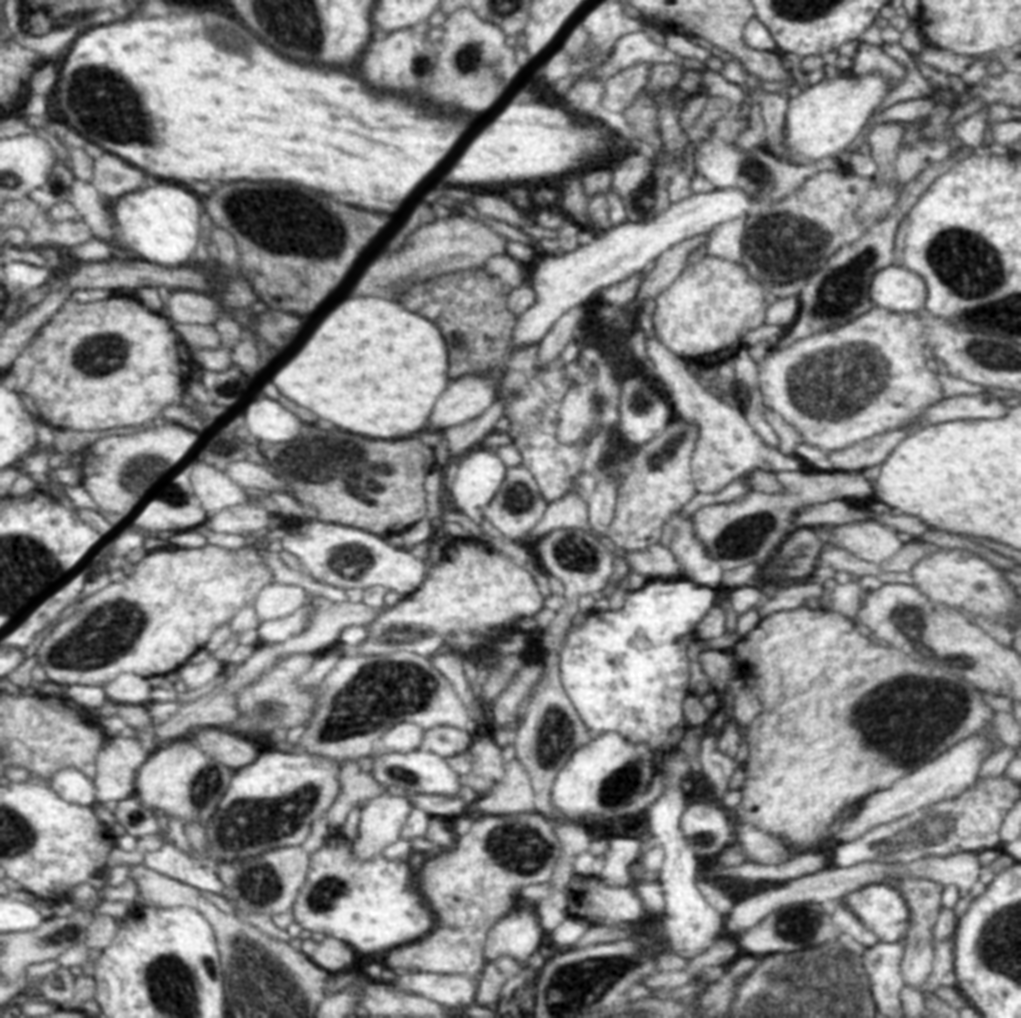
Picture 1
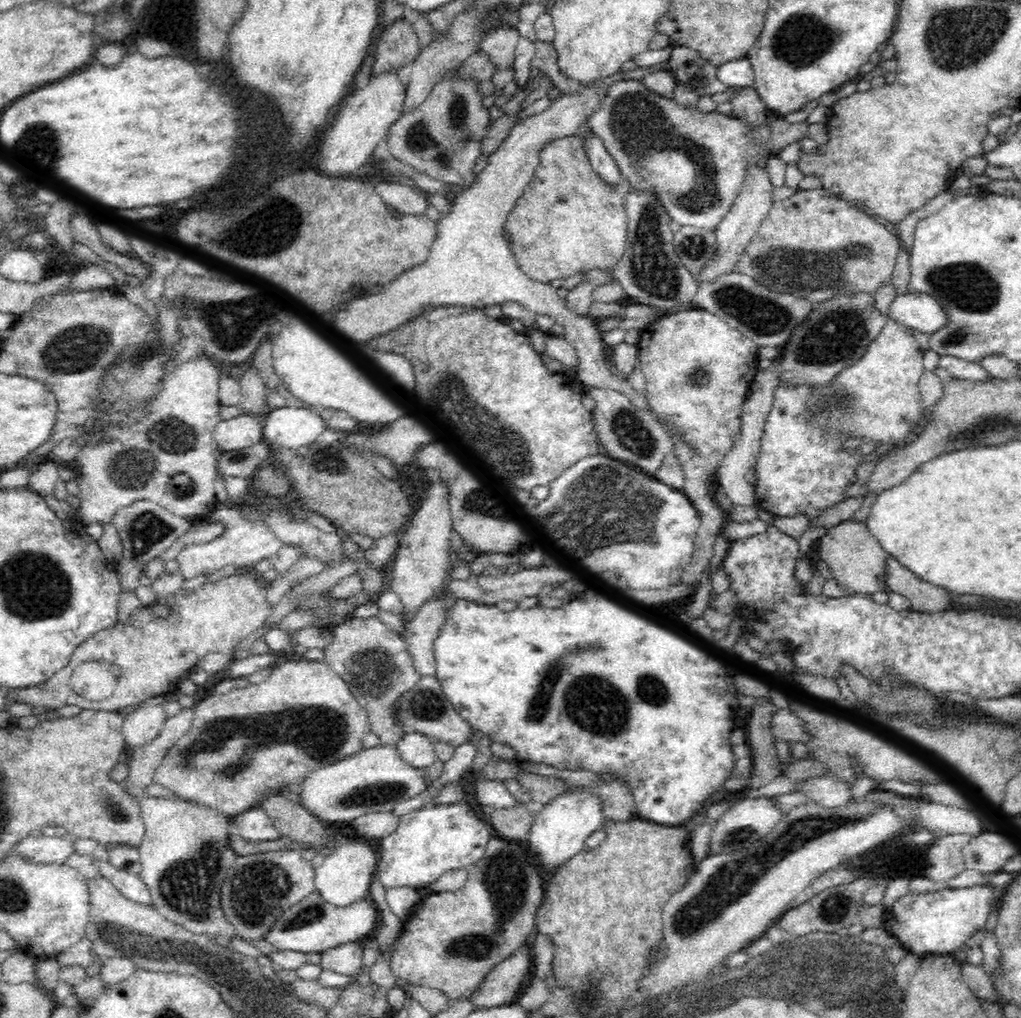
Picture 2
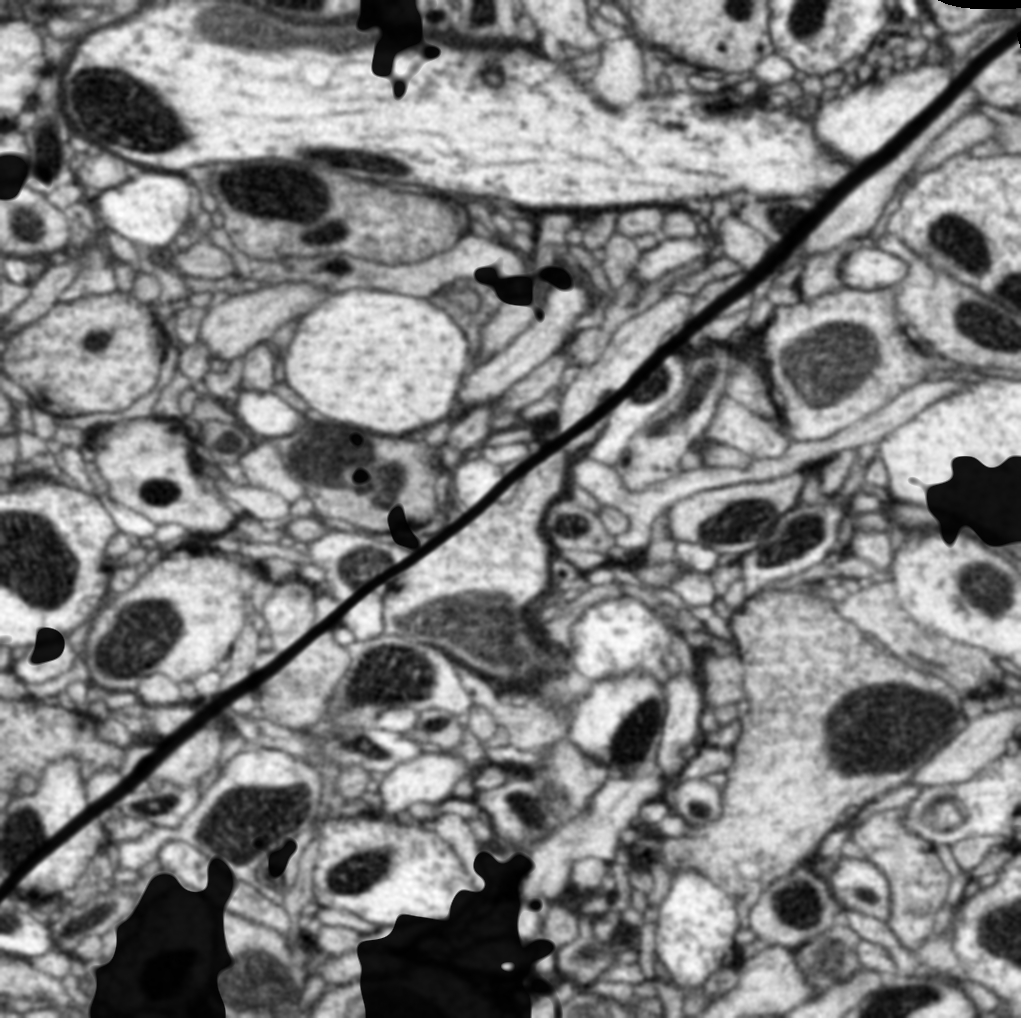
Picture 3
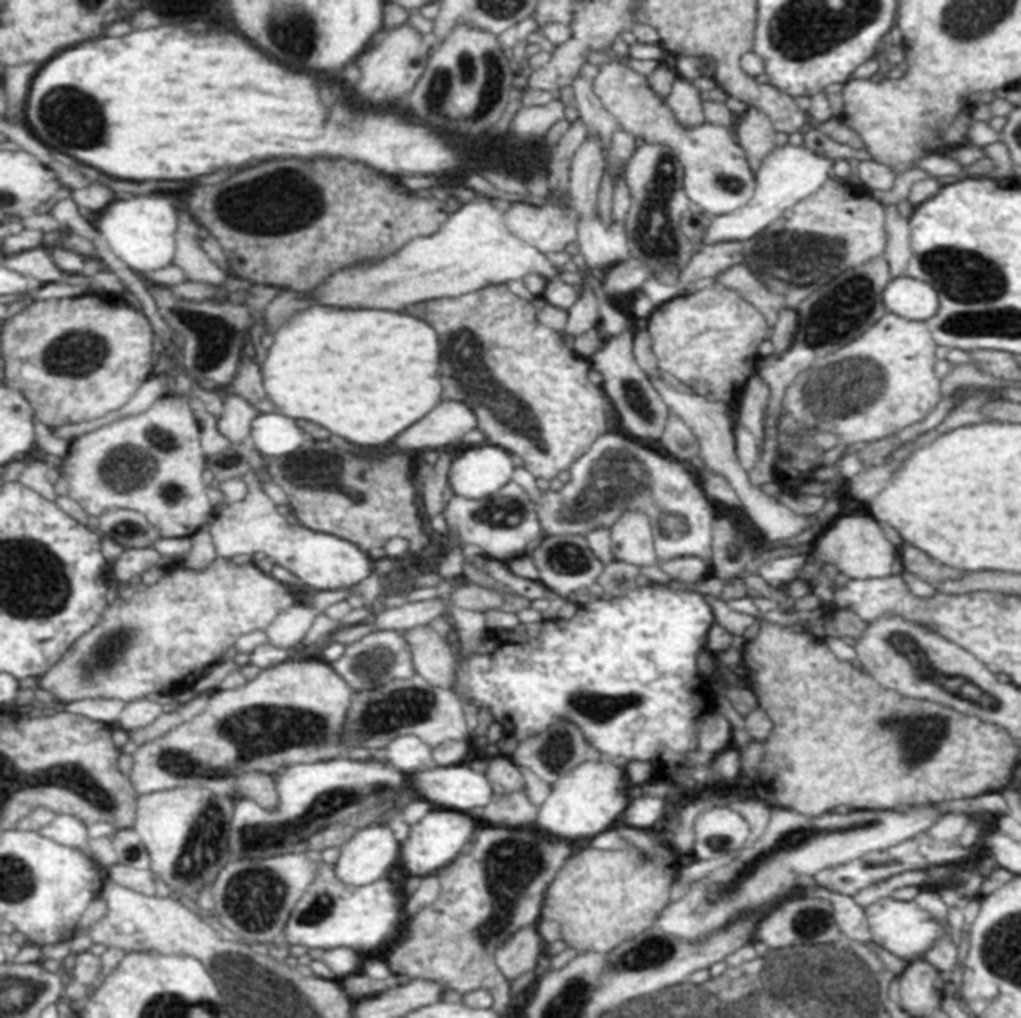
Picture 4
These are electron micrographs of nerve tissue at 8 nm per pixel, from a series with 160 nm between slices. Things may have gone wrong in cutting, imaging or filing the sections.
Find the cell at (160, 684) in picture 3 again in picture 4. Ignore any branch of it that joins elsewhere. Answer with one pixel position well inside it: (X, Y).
(139, 711)

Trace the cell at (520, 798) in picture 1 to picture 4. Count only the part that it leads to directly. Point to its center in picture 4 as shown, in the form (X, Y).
(514, 809)

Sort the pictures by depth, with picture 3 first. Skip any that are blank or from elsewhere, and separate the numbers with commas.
3, 1, 4, 2

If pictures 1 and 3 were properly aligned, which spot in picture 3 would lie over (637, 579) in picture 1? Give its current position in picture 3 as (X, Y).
(629, 559)

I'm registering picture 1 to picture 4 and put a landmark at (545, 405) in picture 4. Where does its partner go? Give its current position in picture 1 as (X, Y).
(544, 404)

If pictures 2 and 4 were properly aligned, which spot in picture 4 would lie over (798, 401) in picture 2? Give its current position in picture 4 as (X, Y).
(805, 392)

